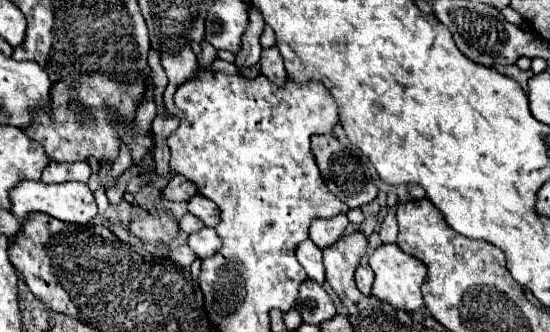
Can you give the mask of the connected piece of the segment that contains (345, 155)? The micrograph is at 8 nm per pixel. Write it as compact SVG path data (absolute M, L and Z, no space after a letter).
M314 135L312 137L312 151L316 157L316 163L320 167L322 179L326 181L328 189L342 199L350 209L364 207L372 203L378 197L378 187L374 185L370 173L368 173L368 159L354 149L354 161L352 161L352 149L344 147L334 135Z

